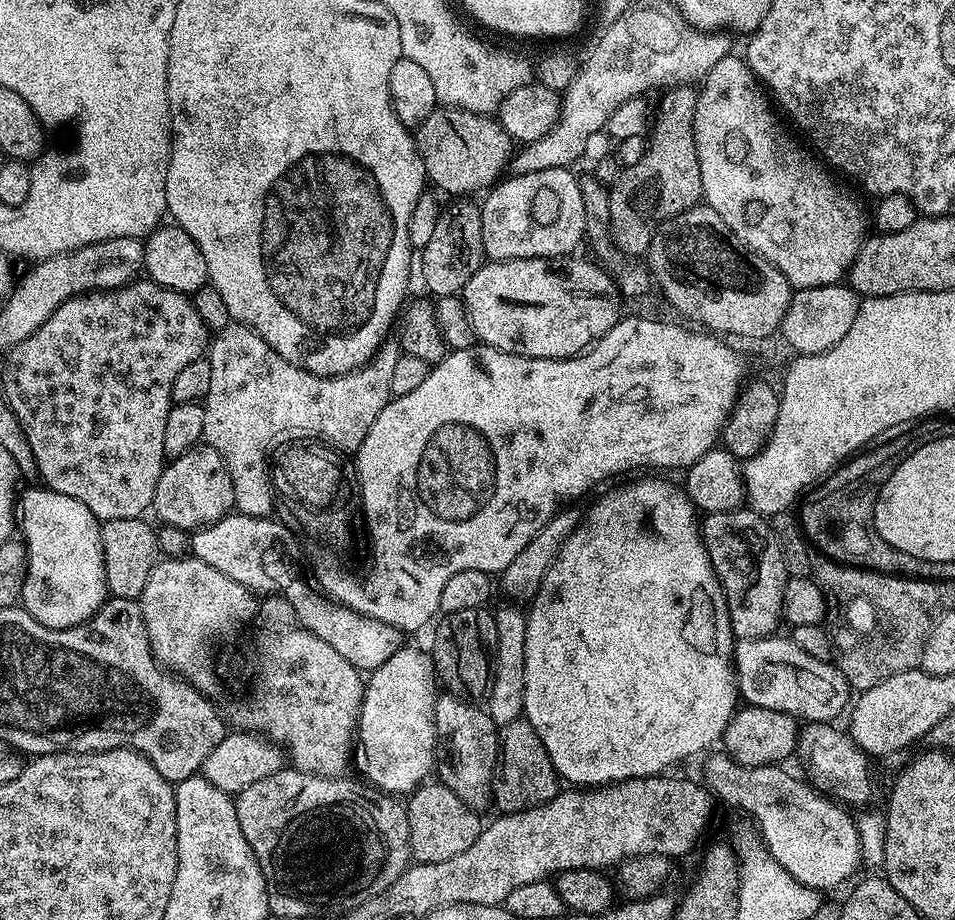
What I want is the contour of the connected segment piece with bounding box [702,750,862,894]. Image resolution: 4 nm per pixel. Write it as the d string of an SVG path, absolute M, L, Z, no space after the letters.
M719 751L707 757L703 783L717 801L725 800L730 807L741 808L756 819L763 847L786 874L802 882L802 886L824 894L855 874L856 867L862 864L862 833L847 807L817 792L807 779L791 776L784 766L748 768L733 760L727 751Z

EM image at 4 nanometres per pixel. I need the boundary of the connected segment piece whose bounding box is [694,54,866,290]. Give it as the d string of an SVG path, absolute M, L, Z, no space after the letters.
M729 54L726 58L722 58L722 62L717 62L715 66L705 74L696 97L696 110L694 114L695 142L696 149L698 150L698 170L702 170L703 203L716 211L718 218L722 218L722 222L726 222L726 226L730 226L732 233L734 233L747 248L751 248L753 252L757 252L759 256L770 261L770 263L788 279L793 289L817 288L818 286L826 286L827 284L841 283L841 281L845 279L848 269L852 267L854 258L866 239L866 231L864 232L864 212L856 205L854 197L847 196L847 194L827 176L829 173L825 171L815 159L812 161L811 158L788 137L787 130L780 125L781 117L777 115L774 108L774 113L772 113L771 107L773 108L773 105L770 103L765 89L762 87L760 81L756 79L756 75L748 69L747 59L740 57L739 60L736 54Z

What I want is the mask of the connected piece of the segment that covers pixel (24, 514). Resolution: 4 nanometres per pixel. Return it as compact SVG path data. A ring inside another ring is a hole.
M28 486L24 493L18 496L18 528L22 533L22 539L26 550L28 551L28 573L26 574L26 582L22 586L22 607L38 622L42 622L42 626L47 628L76 628L80 624L87 624L93 616L99 612L100 608L109 599L110 593L106 586L106 570L104 569L104 559L102 558L102 538L100 537L101 521L96 519L96 515L86 506L82 506L82 502L78 502L78 498L70 498L66 494L58 494L47 486Z

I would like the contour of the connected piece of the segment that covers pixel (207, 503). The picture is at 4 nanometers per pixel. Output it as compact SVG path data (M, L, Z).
M207 446L191 448L186 454L165 463L164 472L158 478L158 490L152 499L152 508L163 523L185 530L205 528L229 515L235 506L234 482L224 456Z

